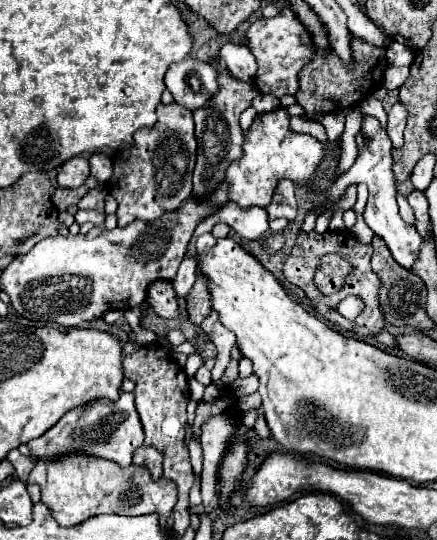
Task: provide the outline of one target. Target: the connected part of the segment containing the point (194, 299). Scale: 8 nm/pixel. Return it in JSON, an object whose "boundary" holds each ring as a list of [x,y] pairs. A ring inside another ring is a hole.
{"boundary":[[[197,276],[197,282],[193,286],[193,290],[187,294],[187,310],[189,310],[189,318],[195,324],[201,324],[203,318],[207,318],[211,314],[211,292],[207,290],[207,276]]]}

